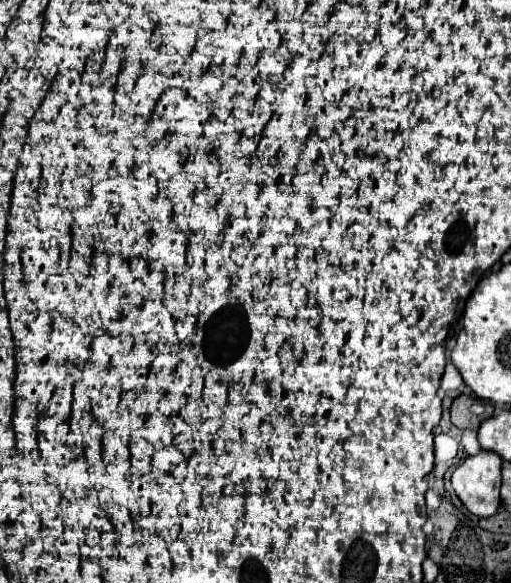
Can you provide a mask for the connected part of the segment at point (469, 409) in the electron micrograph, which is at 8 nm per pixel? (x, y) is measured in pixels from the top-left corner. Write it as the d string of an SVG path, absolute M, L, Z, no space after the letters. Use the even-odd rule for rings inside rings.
M460 394L452 402L450 418L452 418L452 424L458 426L460 430L474 430L476 432L480 422L490 418L492 412L494 412L494 408L488 402L482 402L476 396Z

